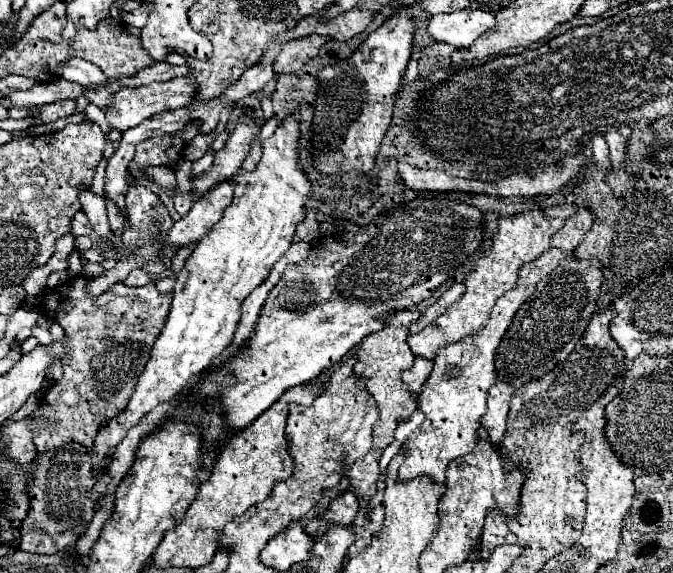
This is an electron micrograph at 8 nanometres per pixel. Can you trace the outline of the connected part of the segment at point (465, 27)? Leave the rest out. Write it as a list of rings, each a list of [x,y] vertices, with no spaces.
[[[464,8],[458,12],[436,14],[428,24],[428,34],[436,42],[448,42],[458,48],[470,46],[478,36],[496,24],[496,14],[488,10]]]

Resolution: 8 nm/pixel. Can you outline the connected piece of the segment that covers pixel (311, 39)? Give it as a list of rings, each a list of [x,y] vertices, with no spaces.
[[[318,34],[300,38],[300,40],[292,40],[278,54],[278,58],[274,62],[274,72],[284,74],[284,72],[300,70],[308,60],[318,56],[318,50],[324,42],[326,42],[326,36],[318,36]]]

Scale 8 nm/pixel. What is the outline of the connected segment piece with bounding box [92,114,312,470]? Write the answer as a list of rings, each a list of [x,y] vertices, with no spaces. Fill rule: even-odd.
[[[290,114],[284,120],[280,120],[276,132],[262,142],[262,158],[256,164],[256,170],[252,170],[252,172],[242,170],[240,174],[232,176],[234,178],[232,202],[224,210],[224,216],[216,222],[212,232],[208,236],[204,236],[204,240],[200,240],[196,244],[194,252],[188,256],[182,272],[178,274],[176,286],[172,290],[174,298],[172,298],[168,320],[166,320],[164,330],[160,332],[156,344],[152,346],[150,360],[148,360],[142,376],[138,378],[136,390],[134,390],[128,406],[116,418],[112,418],[100,430],[100,434],[94,440],[94,448],[92,448],[94,470],[98,470],[100,466],[106,466],[104,458],[108,458],[108,460],[112,458],[114,446],[118,442],[122,442],[122,438],[128,434],[128,430],[132,426],[136,426],[144,414],[148,414],[158,404],[168,402],[198,372],[202,372],[204,368],[214,364],[216,358],[220,356],[220,352],[226,346],[230,346],[234,330],[236,330],[236,324],[240,320],[240,304],[242,304],[242,300],[258,284],[262,284],[262,280],[268,276],[268,272],[274,266],[274,262],[290,248],[296,224],[302,222],[304,216],[306,216],[306,206],[308,206],[308,200],[312,196],[312,182],[310,182],[310,178],[306,176],[306,172],[304,172],[304,168],[300,164],[300,148],[302,148],[300,140],[302,140],[300,116],[298,114]]]

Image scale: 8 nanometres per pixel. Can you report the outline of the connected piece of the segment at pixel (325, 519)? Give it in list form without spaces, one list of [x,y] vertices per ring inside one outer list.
[[[346,490],[342,494],[338,494],[336,498],[330,500],[328,504],[330,508],[326,508],[320,518],[312,518],[306,524],[306,532],[312,536],[320,536],[318,532],[324,532],[324,528],[328,524],[352,524],[356,514],[358,514],[358,498],[354,496],[352,490]]]

